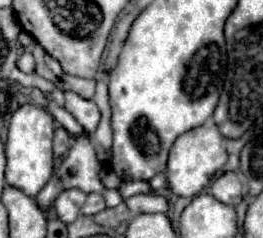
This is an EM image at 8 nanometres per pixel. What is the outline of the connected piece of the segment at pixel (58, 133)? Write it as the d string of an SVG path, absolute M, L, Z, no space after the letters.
M55 130L55 138L53 138L53 154L55 154L55 158L63 156L69 148L71 148L71 136L67 134L67 130Z

